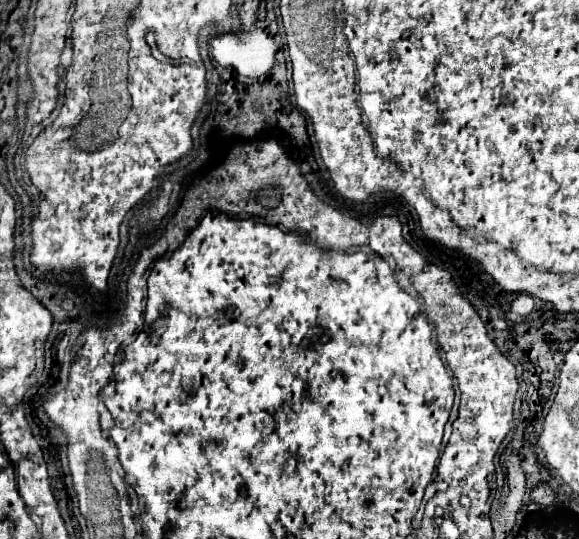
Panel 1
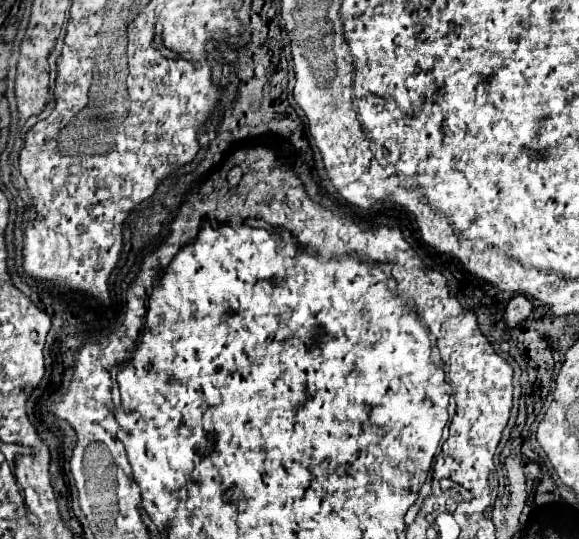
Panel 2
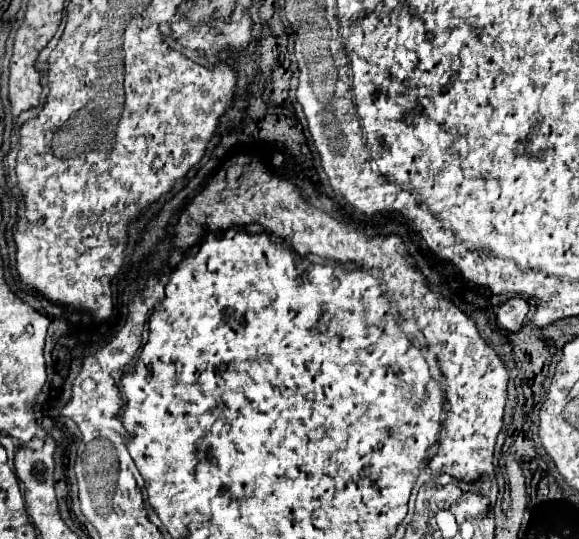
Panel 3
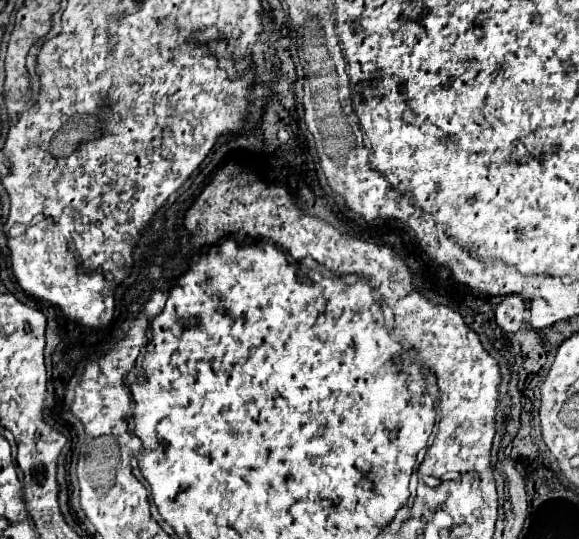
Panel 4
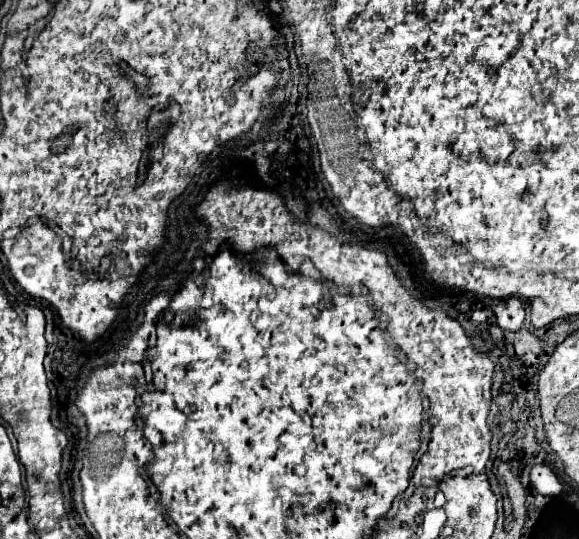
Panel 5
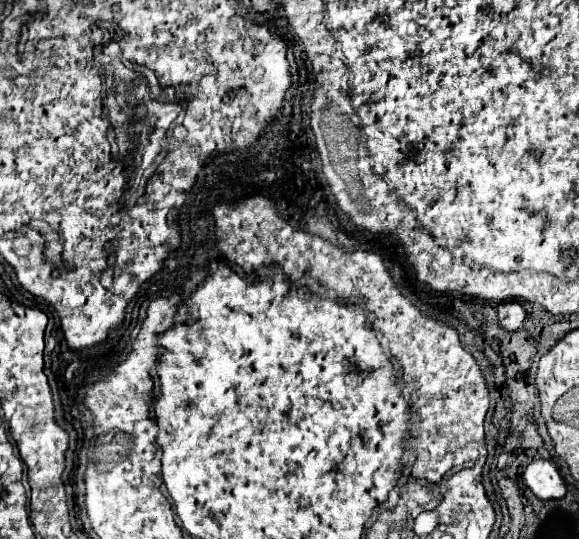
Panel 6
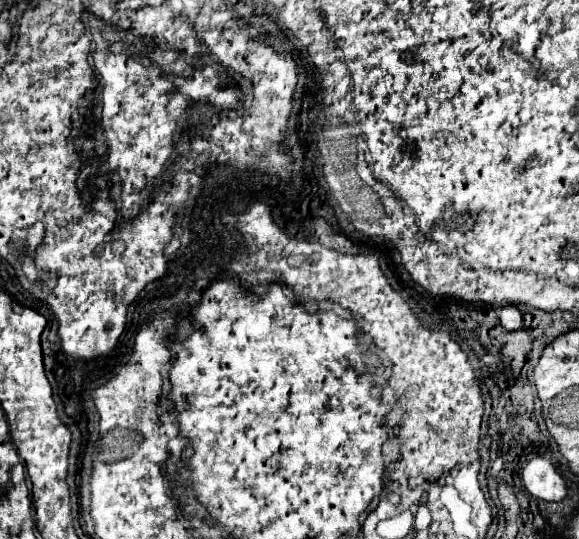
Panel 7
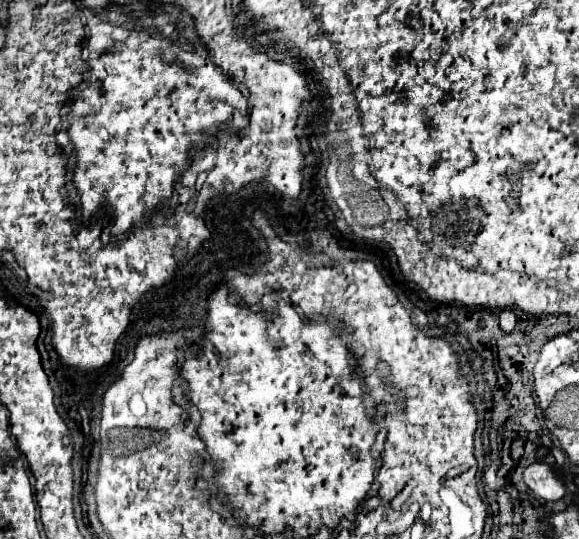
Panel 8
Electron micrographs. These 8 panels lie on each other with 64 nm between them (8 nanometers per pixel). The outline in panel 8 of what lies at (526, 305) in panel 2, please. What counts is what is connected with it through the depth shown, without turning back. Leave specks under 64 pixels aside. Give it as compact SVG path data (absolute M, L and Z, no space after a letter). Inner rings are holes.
M502 310L500 312L500 328L504 332L512 332L516 324L518 324L518 316L514 310Z

